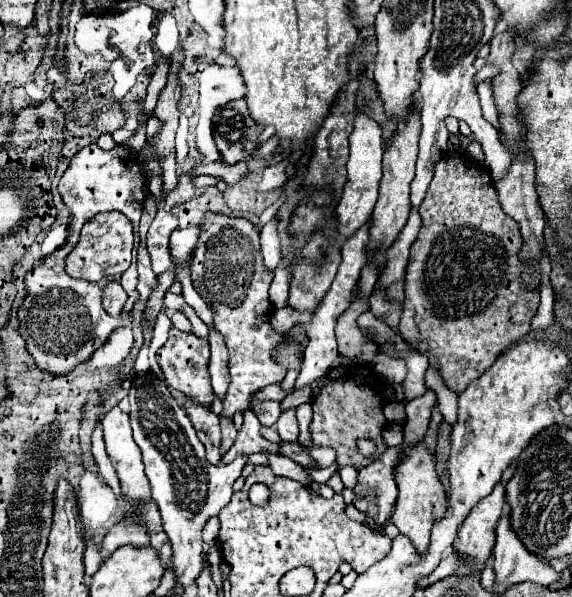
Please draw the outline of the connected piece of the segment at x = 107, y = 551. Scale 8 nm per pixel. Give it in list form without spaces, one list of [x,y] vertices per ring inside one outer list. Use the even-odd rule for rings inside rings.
[[[125,519],[123,523],[115,525],[103,539],[103,547],[101,547],[103,557],[107,559],[121,545],[147,547],[149,545],[149,537],[145,533],[145,527],[139,521],[133,521],[133,519]]]

